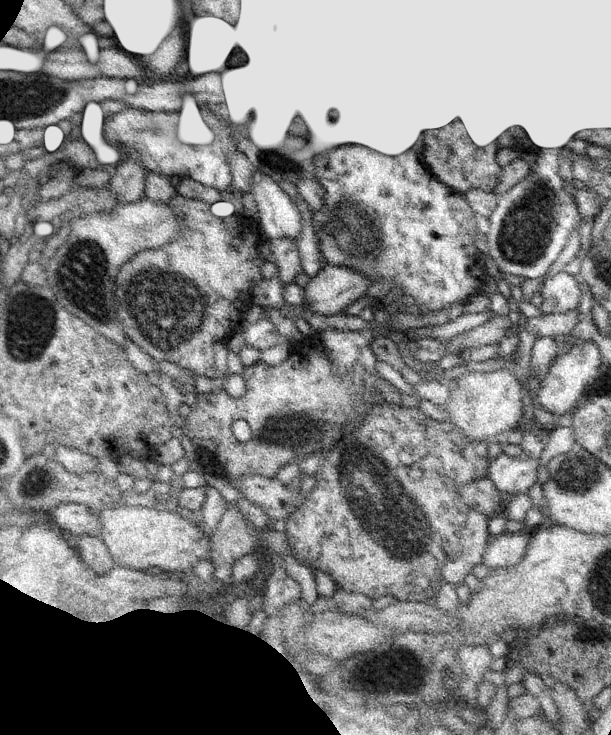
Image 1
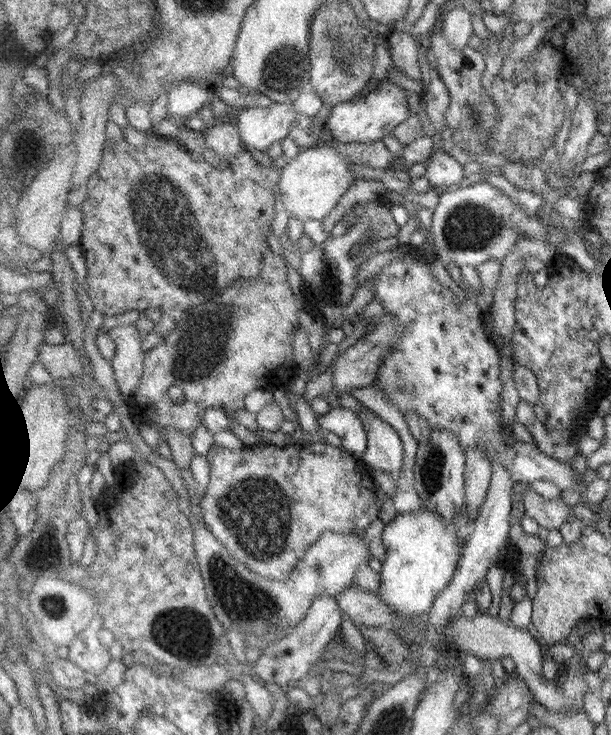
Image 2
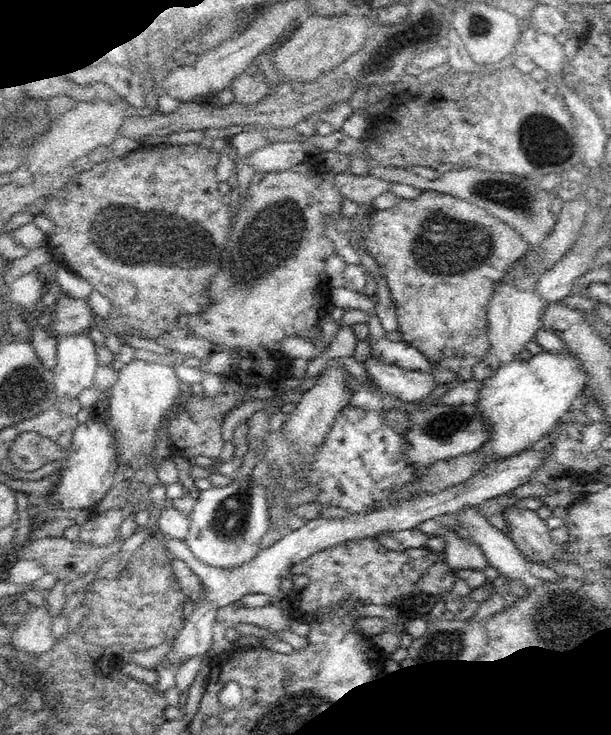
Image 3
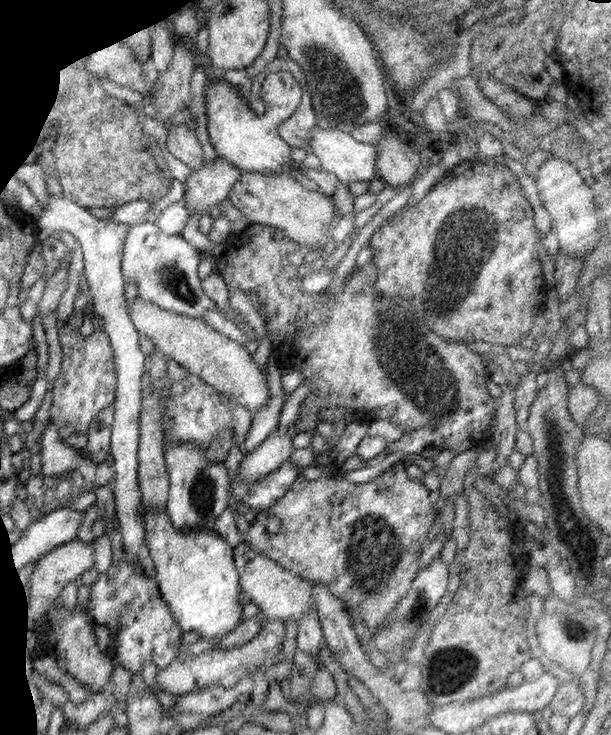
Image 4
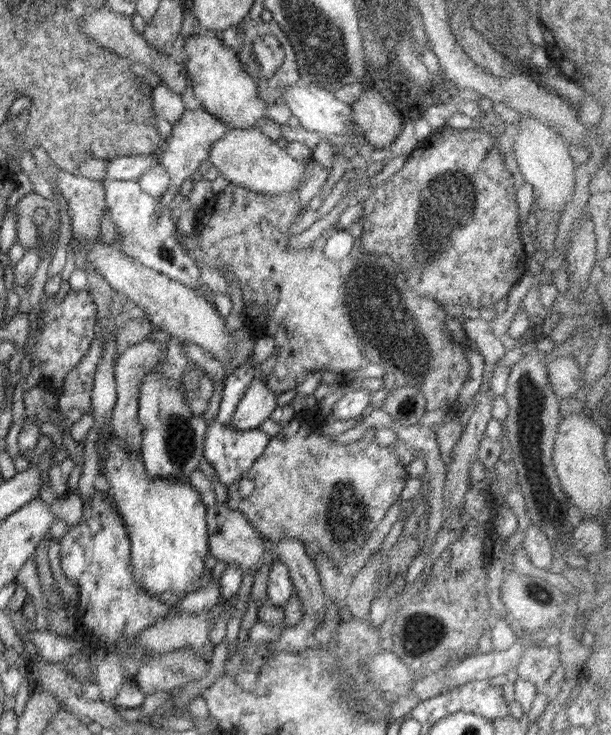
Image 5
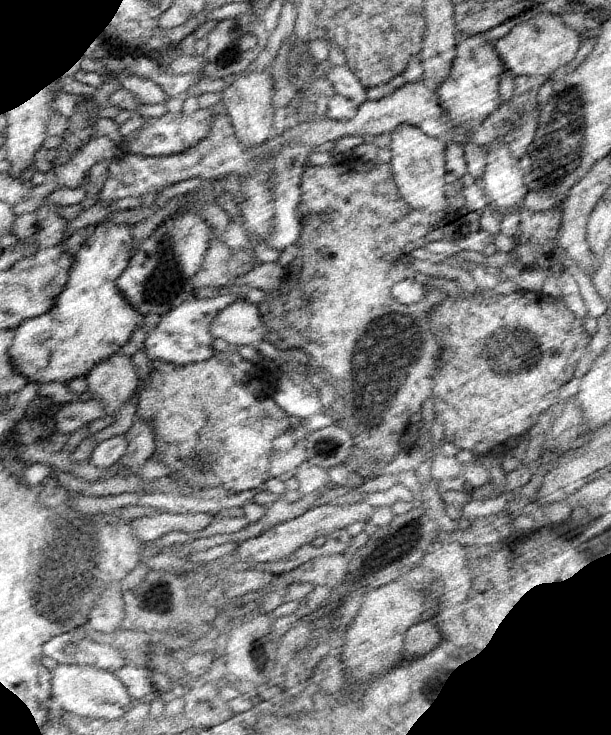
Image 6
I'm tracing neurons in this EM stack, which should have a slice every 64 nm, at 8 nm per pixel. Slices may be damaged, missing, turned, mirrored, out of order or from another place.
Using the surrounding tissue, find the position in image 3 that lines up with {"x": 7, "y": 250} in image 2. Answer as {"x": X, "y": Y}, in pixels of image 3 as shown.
{"x": 126, "y": 74}

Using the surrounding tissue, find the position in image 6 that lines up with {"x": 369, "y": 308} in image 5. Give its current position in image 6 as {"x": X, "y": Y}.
{"x": 379, "y": 355}

